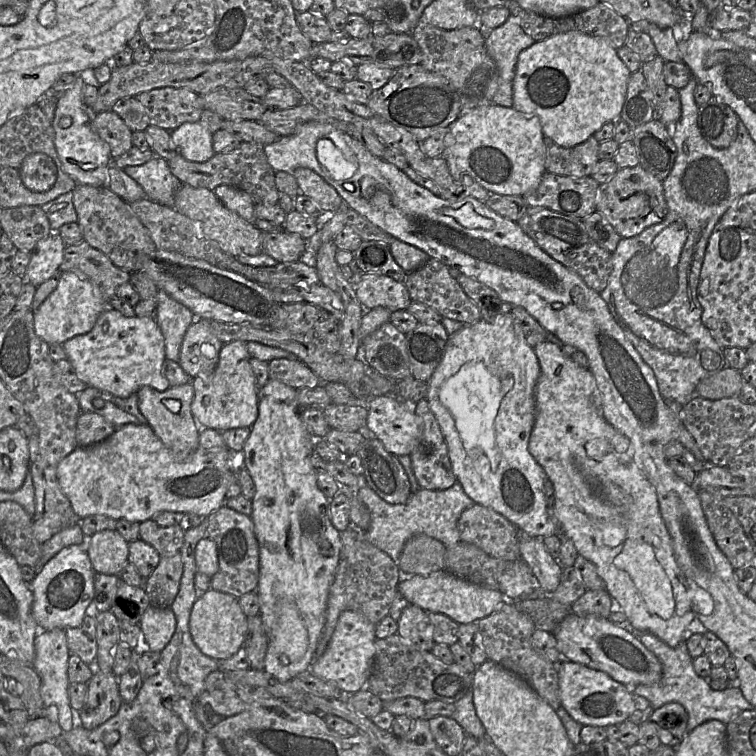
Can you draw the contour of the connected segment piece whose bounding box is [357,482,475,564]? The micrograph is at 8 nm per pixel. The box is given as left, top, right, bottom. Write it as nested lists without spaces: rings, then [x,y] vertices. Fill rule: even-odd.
[[[459,482],[445,490],[420,488],[405,503],[400,504],[384,501],[366,484],[360,486],[357,497],[371,515],[370,525],[365,530],[366,539],[387,553],[396,564],[406,542],[416,534],[423,533],[436,538],[447,548],[456,545],[460,541],[458,520],[465,509],[475,504]]]

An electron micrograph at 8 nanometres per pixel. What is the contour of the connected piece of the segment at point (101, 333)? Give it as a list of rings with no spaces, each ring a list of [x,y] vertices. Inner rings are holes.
[[[105,308],[88,333],[71,338],[62,346],[67,360],[90,387],[121,398],[128,398],[143,386],[158,391],[170,388],[162,373],[165,341],[153,317],[126,317],[117,310]]]

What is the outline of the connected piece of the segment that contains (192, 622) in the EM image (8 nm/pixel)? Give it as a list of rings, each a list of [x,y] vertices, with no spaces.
[[[212,589],[199,593],[189,619],[189,630],[193,642],[203,654],[219,661],[230,658],[243,648],[247,626],[248,620],[238,598]]]

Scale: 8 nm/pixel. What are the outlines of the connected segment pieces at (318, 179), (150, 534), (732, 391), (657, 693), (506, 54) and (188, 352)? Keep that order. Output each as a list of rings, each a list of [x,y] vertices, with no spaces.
[[[300,167],[292,175],[297,180],[301,194],[317,201],[326,213],[333,213],[344,207],[337,190],[314,171]]]
[[[152,519],[140,522],[139,539],[154,547],[161,558],[180,551],[184,542],[181,526],[161,526]]]
[[[727,366],[701,380],[695,395],[710,400],[737,397],[744,383],[741,372]]]
[[[651,633],[636,635],[644,646],[660,660],[662,677],[657,683],[632,687],[632,693],[647,699],[653,709],[670,702],[680,704],[688,714],[687,733],[709,720],[718,720],[728,724],[739,713],[754,709],[751,703],[744,697],[738,683],[734,683],[734,687],[724,690],[713,690],[706,678],[697,675],[693,668],[693,658],[690,656],[684,641],[676,647],[670,647]]]
[[[510,17],[500,26],[487,32],[486,48],[495,61],[499,72],[498,88],[493,103],[503,107],[513,106],[513,80],[519,53],[535,43],[519,24],[519,19]]]
[[[197,318],[184,335],[178,362],[191,378],[200,373],[211,373],[223,345],[212,333],[207,320]]]

